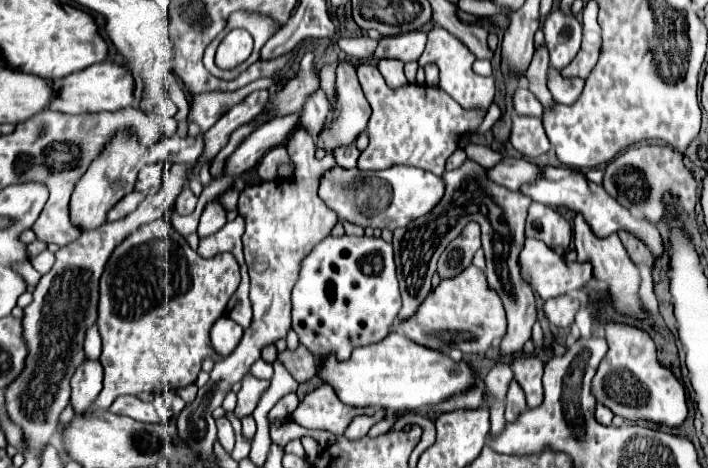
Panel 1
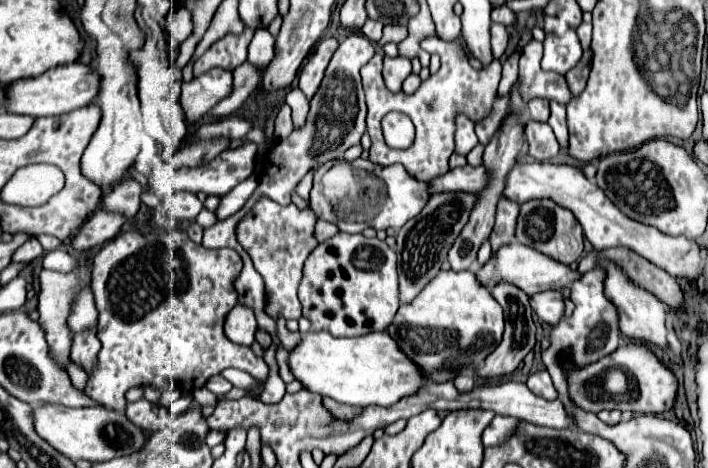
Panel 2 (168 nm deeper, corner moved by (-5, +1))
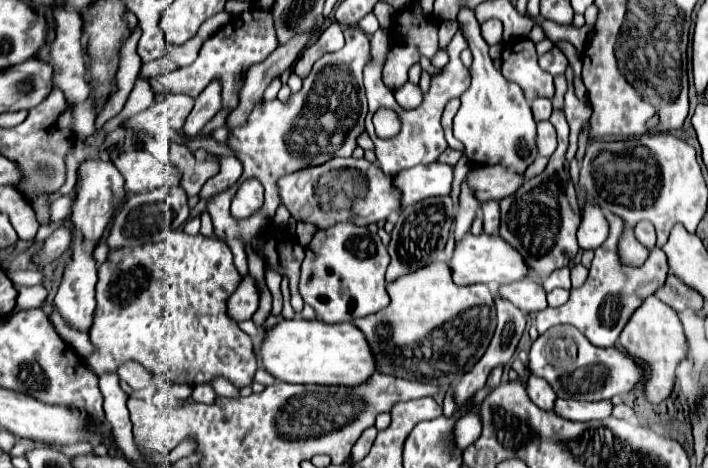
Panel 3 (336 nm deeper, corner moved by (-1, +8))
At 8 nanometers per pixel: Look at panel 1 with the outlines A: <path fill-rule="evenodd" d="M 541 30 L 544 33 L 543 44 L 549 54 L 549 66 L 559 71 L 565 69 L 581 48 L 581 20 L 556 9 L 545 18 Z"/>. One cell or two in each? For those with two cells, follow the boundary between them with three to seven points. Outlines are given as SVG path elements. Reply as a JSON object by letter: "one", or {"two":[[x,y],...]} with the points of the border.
{"A":"one"}

